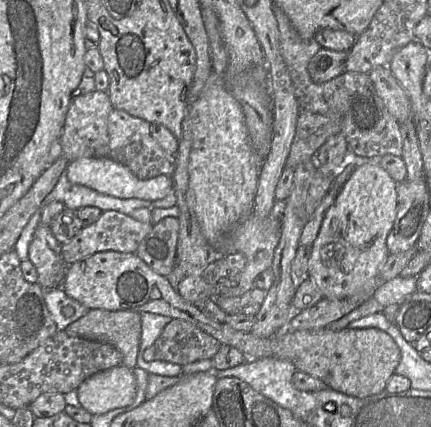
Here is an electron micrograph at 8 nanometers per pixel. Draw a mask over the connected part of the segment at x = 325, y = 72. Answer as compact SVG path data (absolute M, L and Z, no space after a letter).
M321 48L310 60L308 73L315 83L329 81L345 72L349 51Z

